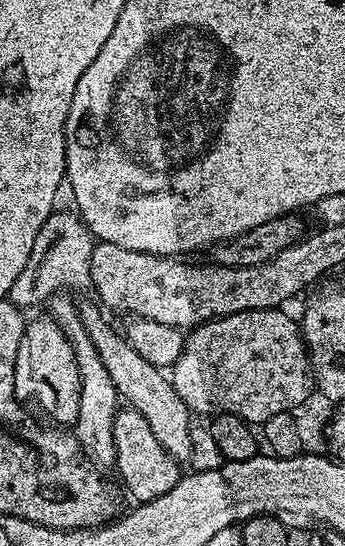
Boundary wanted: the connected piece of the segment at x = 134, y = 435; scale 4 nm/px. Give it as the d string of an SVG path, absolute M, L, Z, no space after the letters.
M132 409L118 410L113 422L115 435L115 453L117 461L115 471L121 474L125 487L134 495L137 503L146 503L155 497L163 497L167 489L175 489L175 485L181 480L182 468L159 445L155 433L151 433L151 425L143 418L143 413Z

